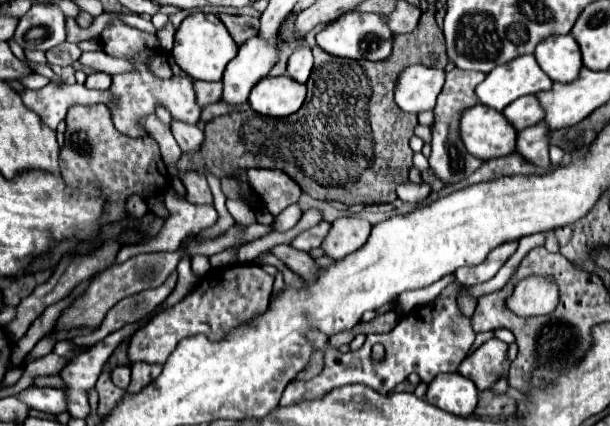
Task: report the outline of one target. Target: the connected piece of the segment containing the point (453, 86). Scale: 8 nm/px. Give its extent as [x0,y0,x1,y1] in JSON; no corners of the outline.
[428,68,486,184]

